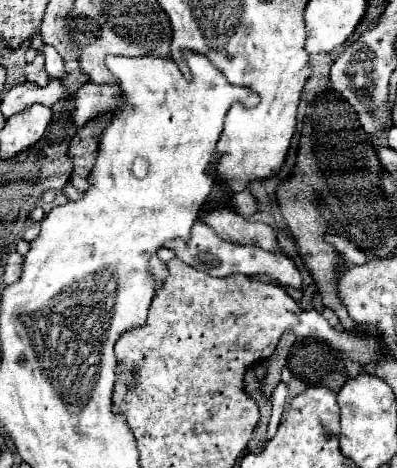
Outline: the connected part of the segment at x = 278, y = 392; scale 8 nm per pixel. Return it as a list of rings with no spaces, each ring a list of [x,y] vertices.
[[[281,382],[275,390],[273,390],[273,412],[271,412],[271,418],[269,418],[269,428],[267,428],[267,434],[265,434],[265,442],[269,442],[277,428],[279,428],[279,422],[281,422],[281,414],[283,414],[283,408],[285,408],[285,402],[289,398],[289,392],[287,392],[287,386]]]

